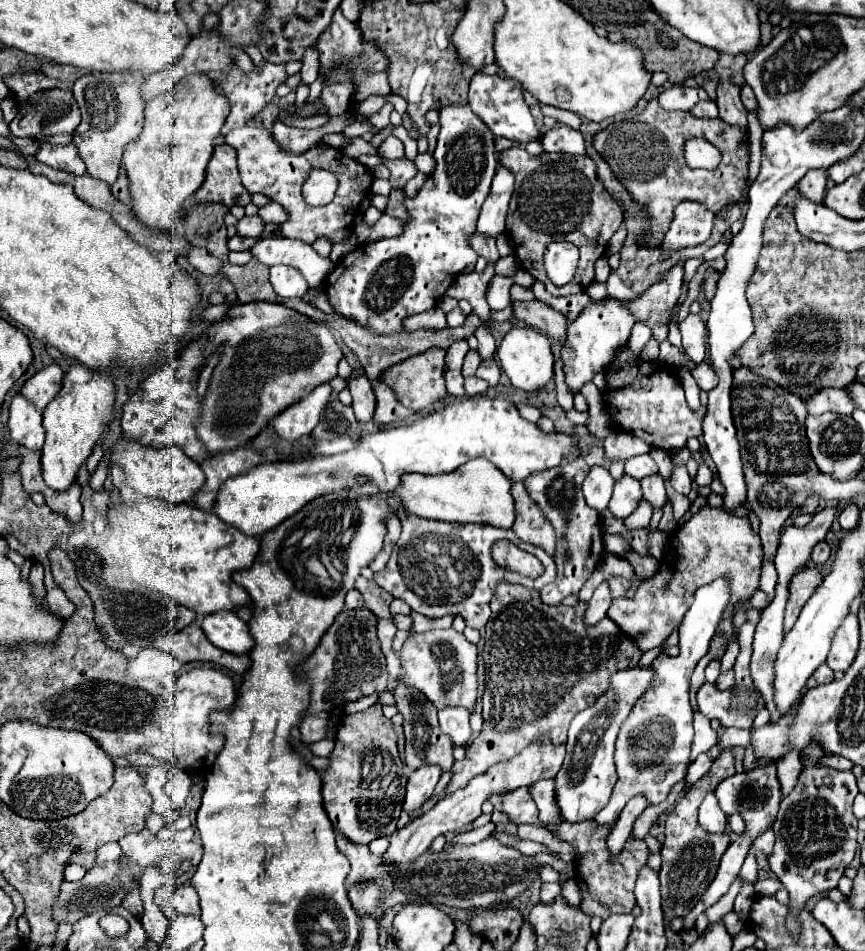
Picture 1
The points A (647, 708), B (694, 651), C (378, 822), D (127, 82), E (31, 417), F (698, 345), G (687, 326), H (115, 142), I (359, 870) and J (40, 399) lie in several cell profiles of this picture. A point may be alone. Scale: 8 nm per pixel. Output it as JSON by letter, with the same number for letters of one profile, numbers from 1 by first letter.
{"A":1,"B":1,"C":2,"D":3,"E":4,"F":5,"G":5,"H":3,"I":6,"J":7}

